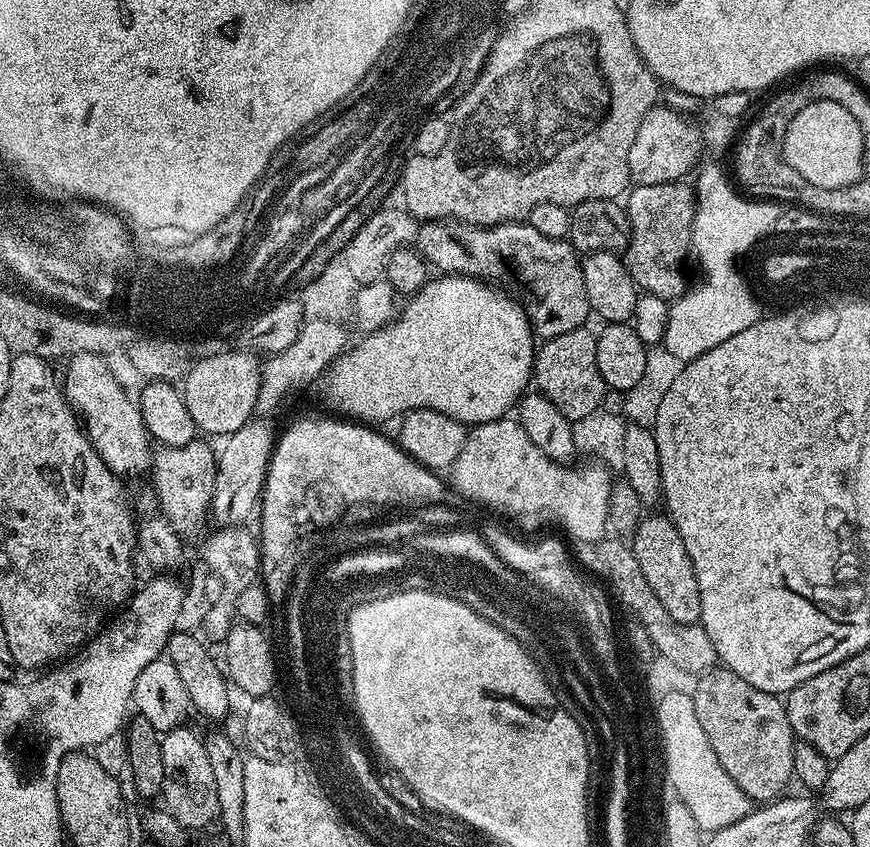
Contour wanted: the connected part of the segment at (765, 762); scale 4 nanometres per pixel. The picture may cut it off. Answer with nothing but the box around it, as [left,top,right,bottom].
[692,668,796,804]

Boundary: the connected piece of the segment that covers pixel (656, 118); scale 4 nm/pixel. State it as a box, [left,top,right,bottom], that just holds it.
[628,106,698,185]

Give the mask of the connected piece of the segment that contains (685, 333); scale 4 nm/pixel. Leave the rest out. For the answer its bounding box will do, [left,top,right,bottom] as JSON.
[662,167,774,362]

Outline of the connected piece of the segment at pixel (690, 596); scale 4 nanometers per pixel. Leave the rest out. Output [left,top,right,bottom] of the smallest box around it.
[630,515,702,624]

